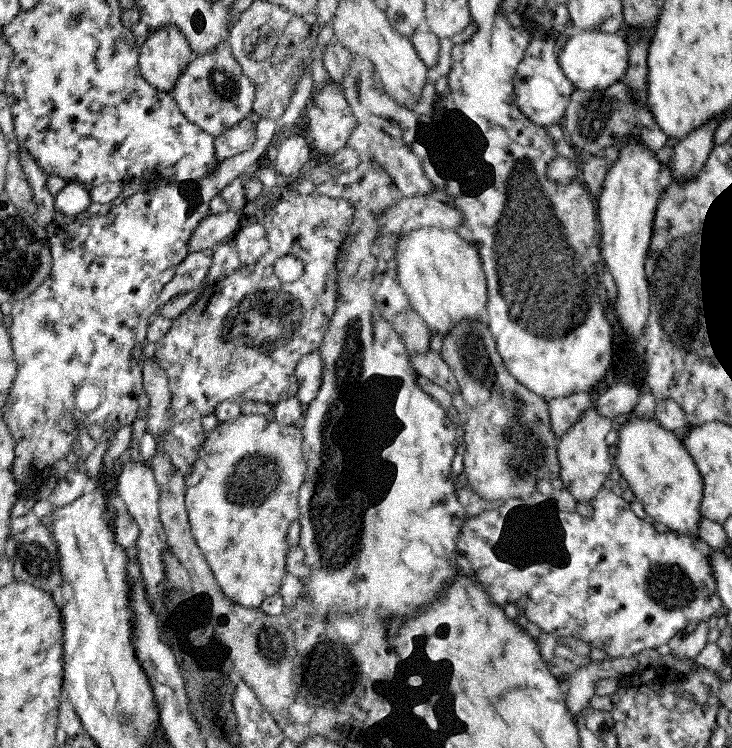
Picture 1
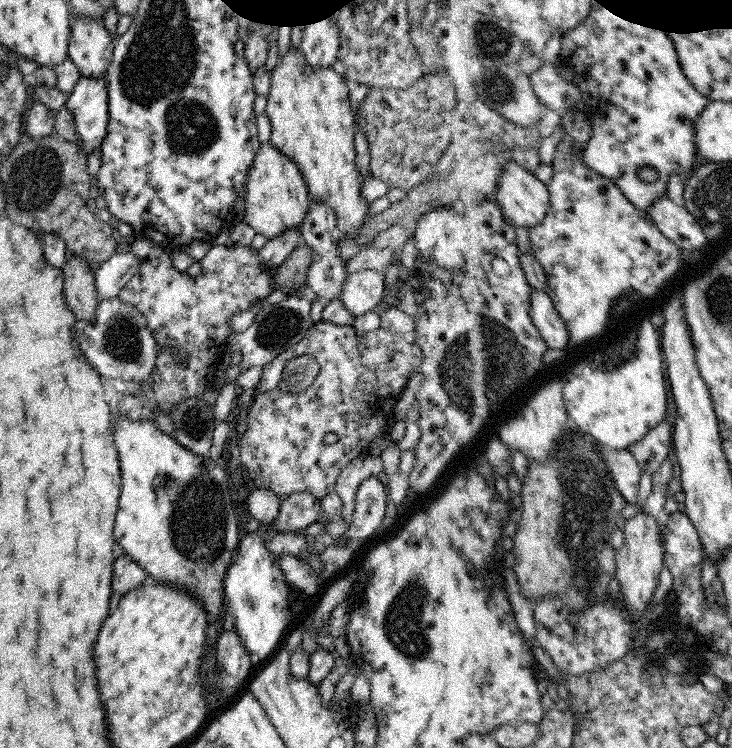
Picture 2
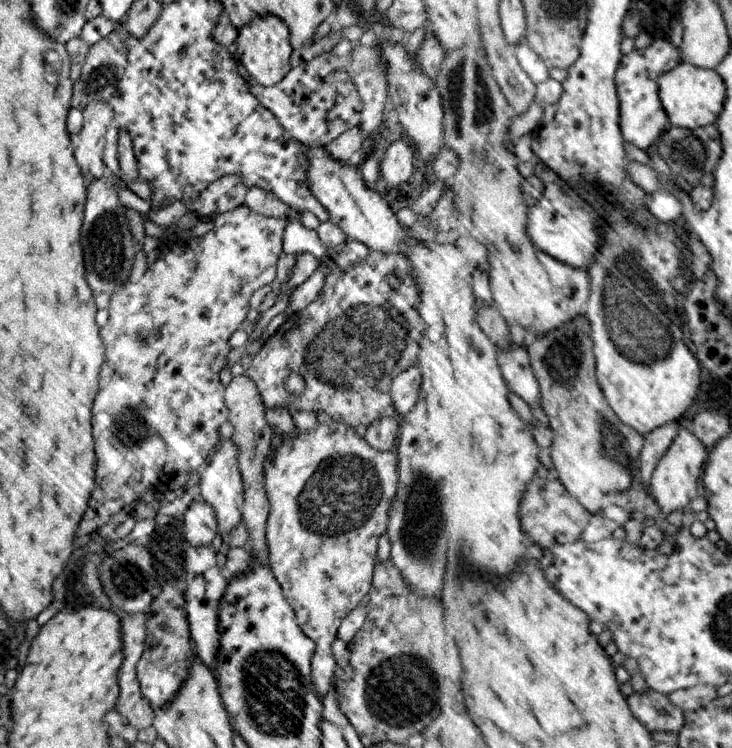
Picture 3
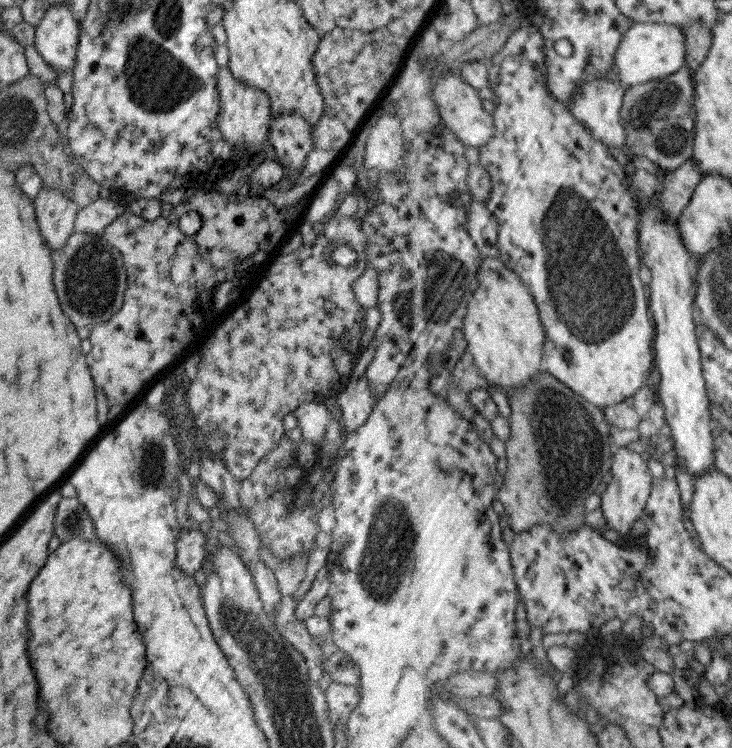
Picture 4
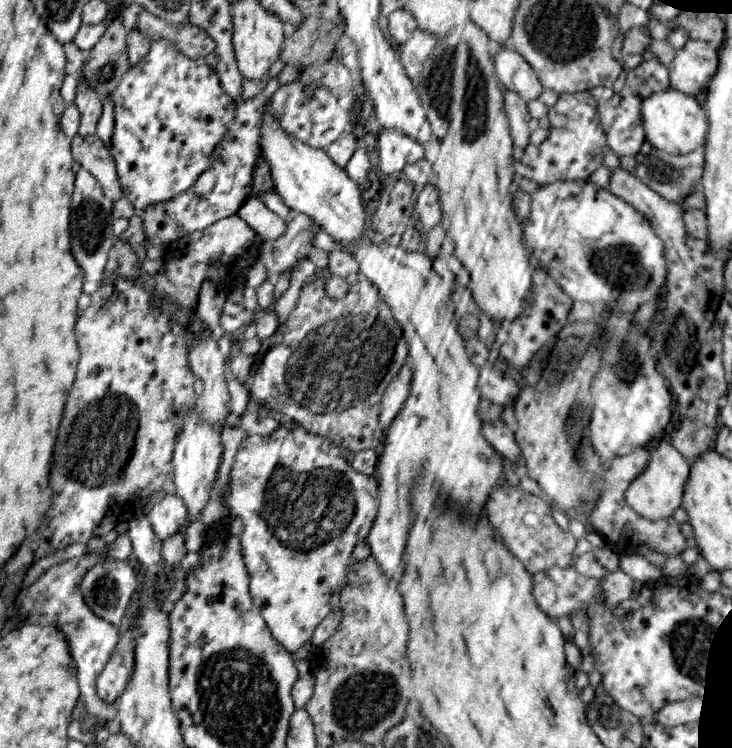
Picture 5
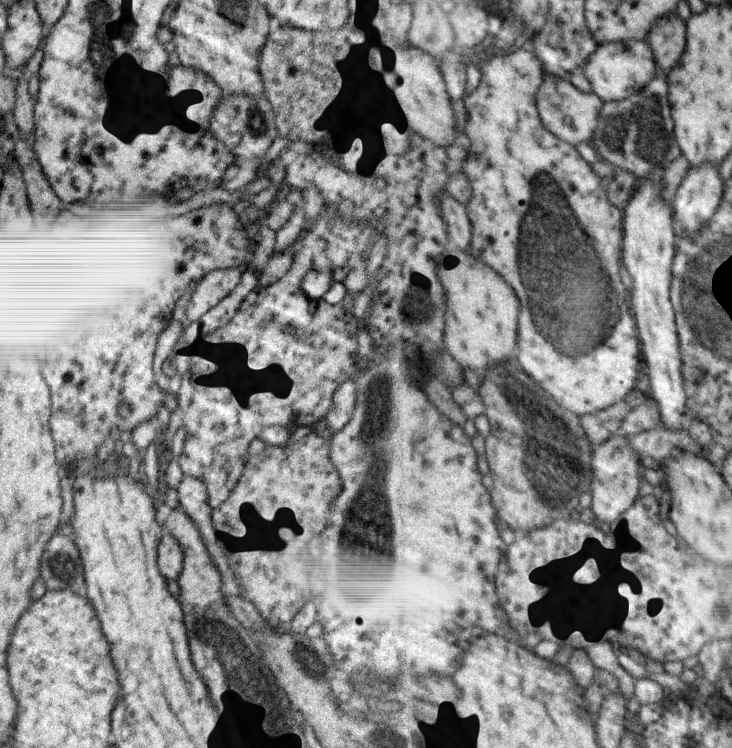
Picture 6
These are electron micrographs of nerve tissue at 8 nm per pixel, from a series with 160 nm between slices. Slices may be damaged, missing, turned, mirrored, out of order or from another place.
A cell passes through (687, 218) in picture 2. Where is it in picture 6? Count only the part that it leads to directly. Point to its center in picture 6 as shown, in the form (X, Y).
(572, 115)

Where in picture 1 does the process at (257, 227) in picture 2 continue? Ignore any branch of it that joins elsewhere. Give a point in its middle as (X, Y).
(164, 52)

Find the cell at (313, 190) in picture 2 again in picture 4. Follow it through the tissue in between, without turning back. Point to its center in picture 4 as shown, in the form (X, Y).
(270, 44)

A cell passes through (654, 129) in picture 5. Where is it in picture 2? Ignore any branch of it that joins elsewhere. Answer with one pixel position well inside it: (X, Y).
(726, 132)

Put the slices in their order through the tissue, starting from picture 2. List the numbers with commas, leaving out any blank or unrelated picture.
2, 4, 6, 1, 3, 5

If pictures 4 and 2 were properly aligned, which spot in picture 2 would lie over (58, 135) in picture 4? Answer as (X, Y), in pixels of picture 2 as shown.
(93, 182)

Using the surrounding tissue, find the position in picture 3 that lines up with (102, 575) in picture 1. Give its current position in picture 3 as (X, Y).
(183, 587)

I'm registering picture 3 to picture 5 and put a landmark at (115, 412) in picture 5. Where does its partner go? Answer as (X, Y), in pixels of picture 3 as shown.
(137, 405)

